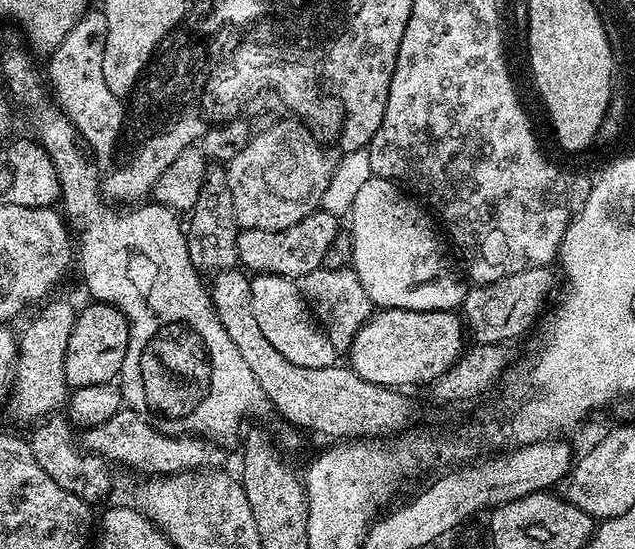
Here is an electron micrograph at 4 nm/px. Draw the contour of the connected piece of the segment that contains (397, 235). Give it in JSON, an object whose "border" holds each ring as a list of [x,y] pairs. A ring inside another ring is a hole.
{"border":[[[375,173],[368,181],[364,181],[364,185],[360,185],[356,197],[352,197],[352,209],[348,216],[348,269],[354,274],[356,281],[360,281],[360,289],[364,289],[364,297],[368,297],[375,312],[411,315],[417,311],[448,311],[457,308],[465,299],[468,280],[456,262],[455,252],[448,246],[436,223],[434,228],[433,221],[422,212],[423,204],[413,194],[405,195],[398,187],[401,186],[395,180]]]}

